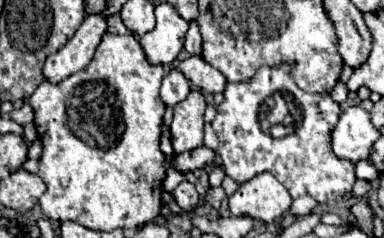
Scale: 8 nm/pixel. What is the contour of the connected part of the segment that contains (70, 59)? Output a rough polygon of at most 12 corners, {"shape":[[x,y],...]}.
{"shape":[[88,16],[46,58],[42,76],[58,84],[88,66],[106,32],[104,16]]}

